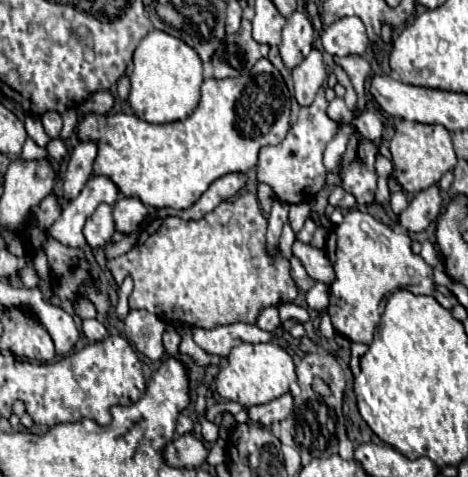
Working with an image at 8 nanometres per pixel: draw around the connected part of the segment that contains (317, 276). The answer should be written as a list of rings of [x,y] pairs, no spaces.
[[[295,242],[293,244],[293,254],[303,262],[303,268],[307,270],[307,274],[315,282],[323,282],[327,286],[331,286],[335,282],[333,266],[327,260],[323,250],[317,250],[317,248],[313,248],[309,244],[303,244],[303,242]]]

